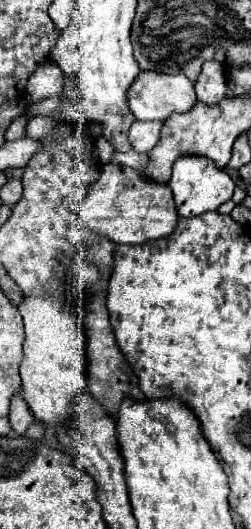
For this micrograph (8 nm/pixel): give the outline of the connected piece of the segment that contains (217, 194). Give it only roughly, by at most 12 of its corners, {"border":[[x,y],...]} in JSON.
{"border":[[179,156],[169,186],[179,216],[217,210],[233,178],[205,156]]}

